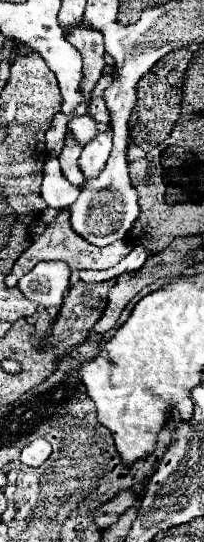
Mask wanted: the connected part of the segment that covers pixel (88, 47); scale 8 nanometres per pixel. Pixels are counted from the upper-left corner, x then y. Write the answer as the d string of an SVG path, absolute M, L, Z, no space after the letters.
M63 27L65 39L81 53L83 57L83 75L85 81L81 85L81 91L85 95L91 95L93 87L103 75L105 69L105 49L103 49L103 35L101 33L79 33L79 27Z

